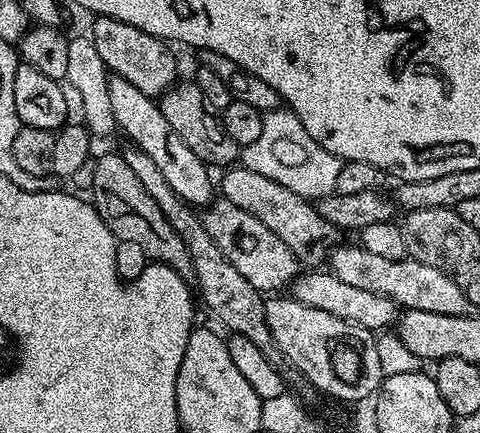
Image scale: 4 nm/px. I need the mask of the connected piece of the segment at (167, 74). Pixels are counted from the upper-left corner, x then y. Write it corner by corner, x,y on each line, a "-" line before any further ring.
96,16
92,20
91,36
99,56
114,76
131,82
140,92
152,97
160,97
178,82
177,59
173,56
174,48
164,39
157,39
127,21
115,21
115,17

